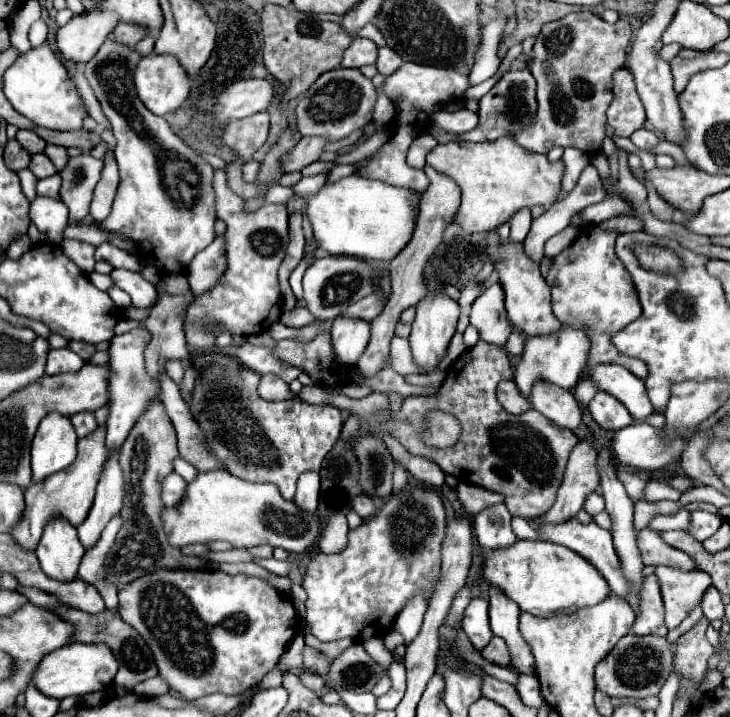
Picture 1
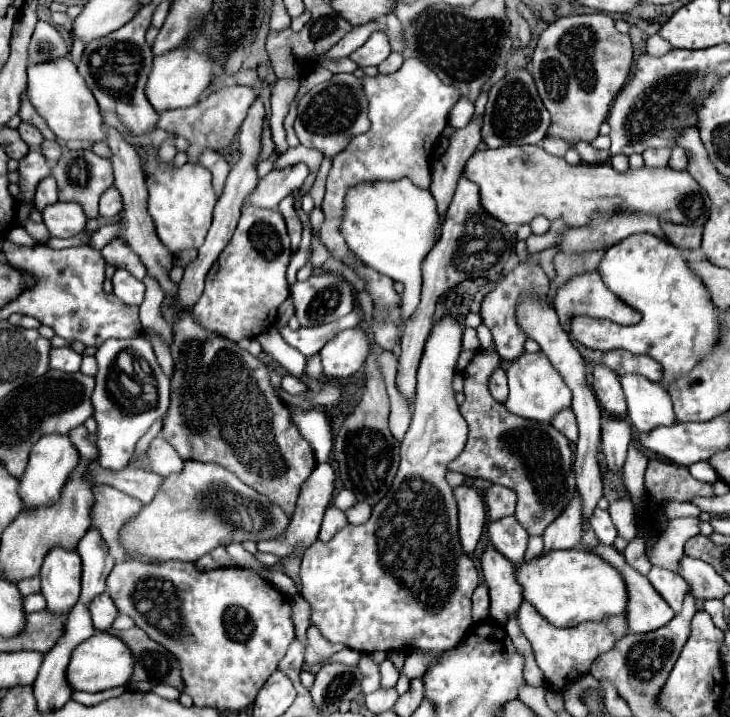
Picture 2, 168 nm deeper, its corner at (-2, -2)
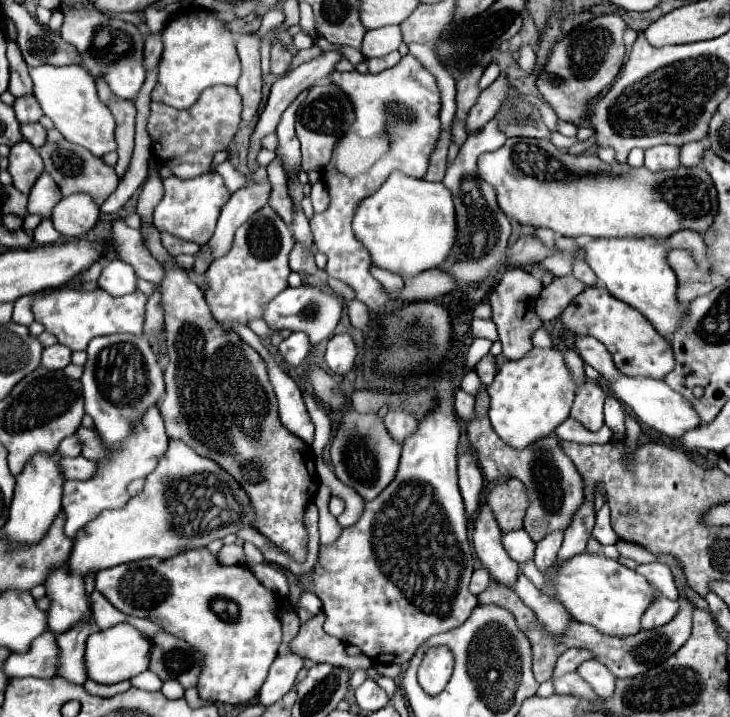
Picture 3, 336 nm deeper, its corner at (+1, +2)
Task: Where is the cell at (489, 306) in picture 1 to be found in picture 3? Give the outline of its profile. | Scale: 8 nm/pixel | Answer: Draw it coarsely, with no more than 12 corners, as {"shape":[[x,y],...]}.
{"shape":[[504,272],[490,296],[504,356],[524,358],[542,326],[542,282]]}

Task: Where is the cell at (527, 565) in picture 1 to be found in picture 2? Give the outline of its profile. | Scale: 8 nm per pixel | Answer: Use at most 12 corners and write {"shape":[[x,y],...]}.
{"shape":[[587,550],[515,566],[553,626],[621,614],[625,582]]}

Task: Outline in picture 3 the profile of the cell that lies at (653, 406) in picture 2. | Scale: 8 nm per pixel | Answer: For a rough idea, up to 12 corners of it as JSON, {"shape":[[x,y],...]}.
{"shape":[[620,374],[608,392],[646,426],[680,438],[702,424],[664,380]]}

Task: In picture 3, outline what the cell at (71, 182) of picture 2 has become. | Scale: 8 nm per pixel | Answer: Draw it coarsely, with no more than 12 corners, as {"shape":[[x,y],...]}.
{"shape":[[68,140],[38,148],[64,196],[86,192],[100,206],[120,178]]}

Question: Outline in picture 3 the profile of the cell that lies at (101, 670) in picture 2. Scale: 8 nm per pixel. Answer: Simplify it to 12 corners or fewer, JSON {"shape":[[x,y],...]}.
{"shape":[[128,622],[86,640],[90,680],[116,684],[148,670],[152,642]]}

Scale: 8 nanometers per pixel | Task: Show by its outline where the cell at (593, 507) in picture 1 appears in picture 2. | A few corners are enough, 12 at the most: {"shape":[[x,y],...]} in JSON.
{"shape":[[593,512],[589,524],[599,542],[613,544],[617,530],[609,512]]}

